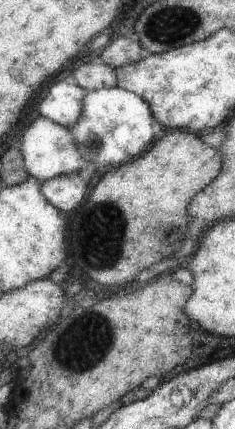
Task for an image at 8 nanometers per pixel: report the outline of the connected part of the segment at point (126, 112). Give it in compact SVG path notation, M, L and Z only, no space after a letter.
M104 87L89 91L83 101L83 112L76 125L68 129L75 138L79 151L94 167L125 163L138 157L138 154L154 140L154 114L149 102L139 94L120 87Z

